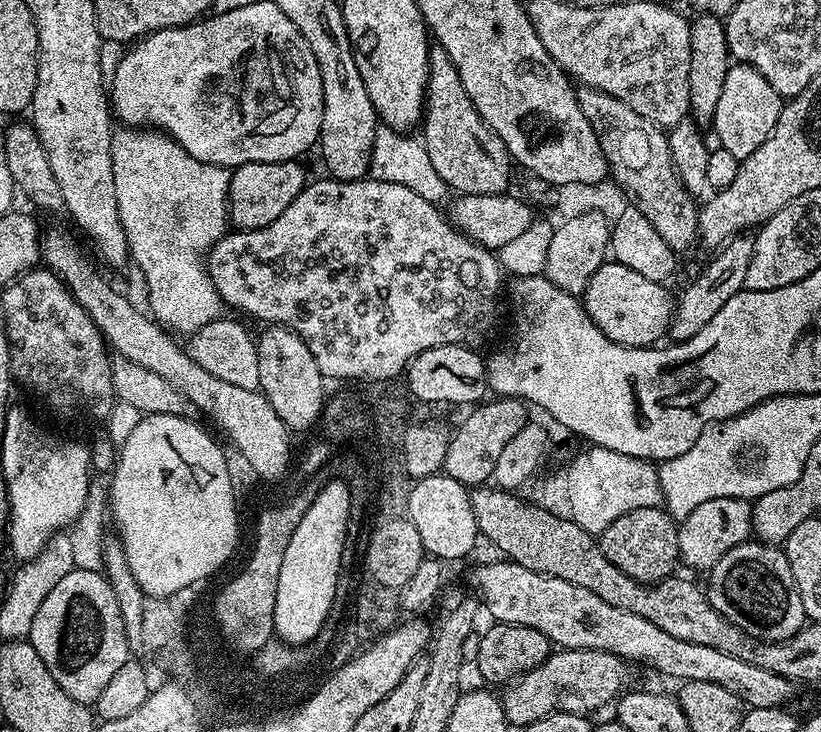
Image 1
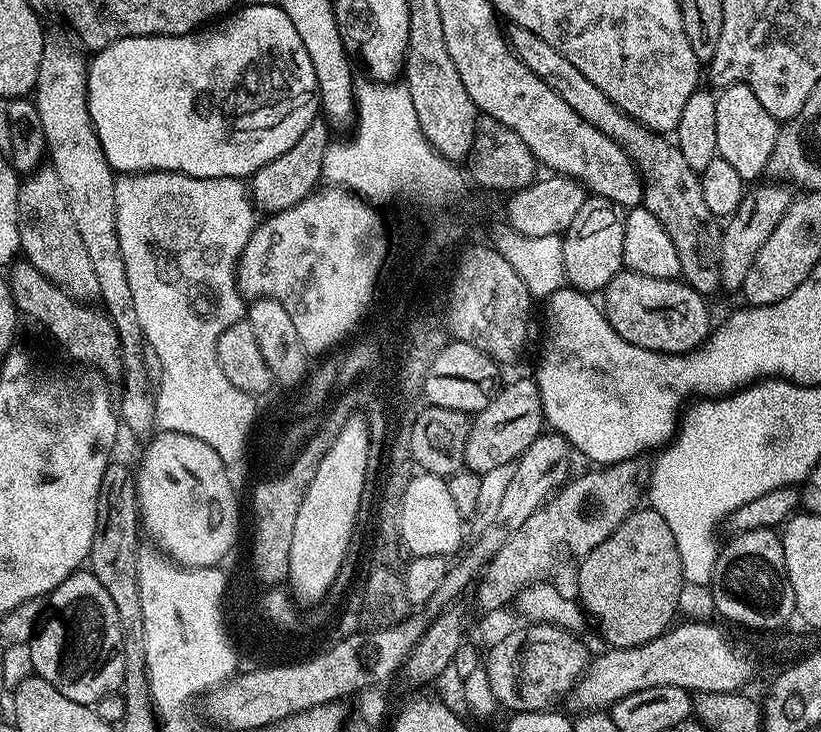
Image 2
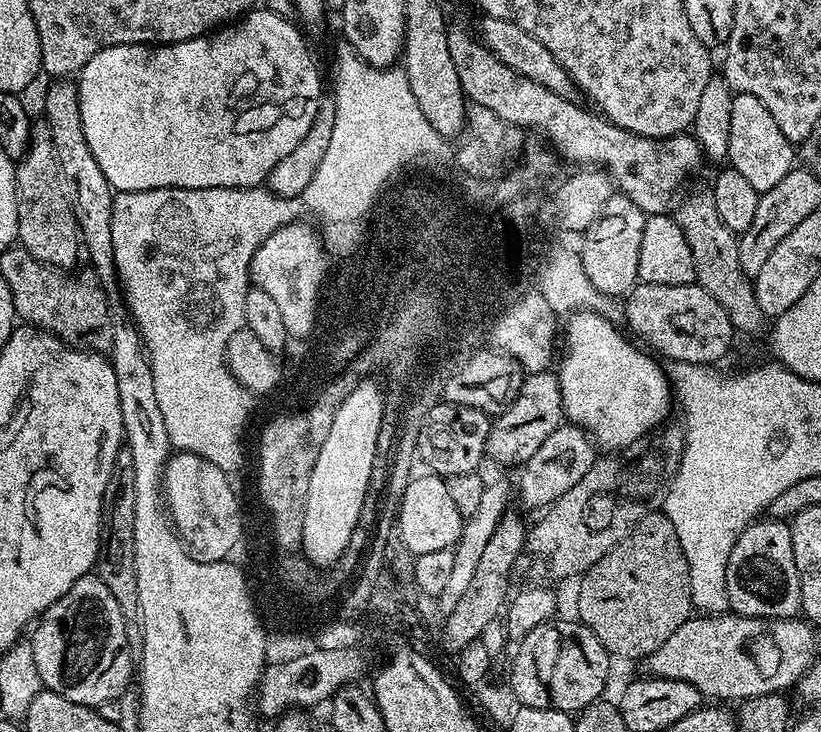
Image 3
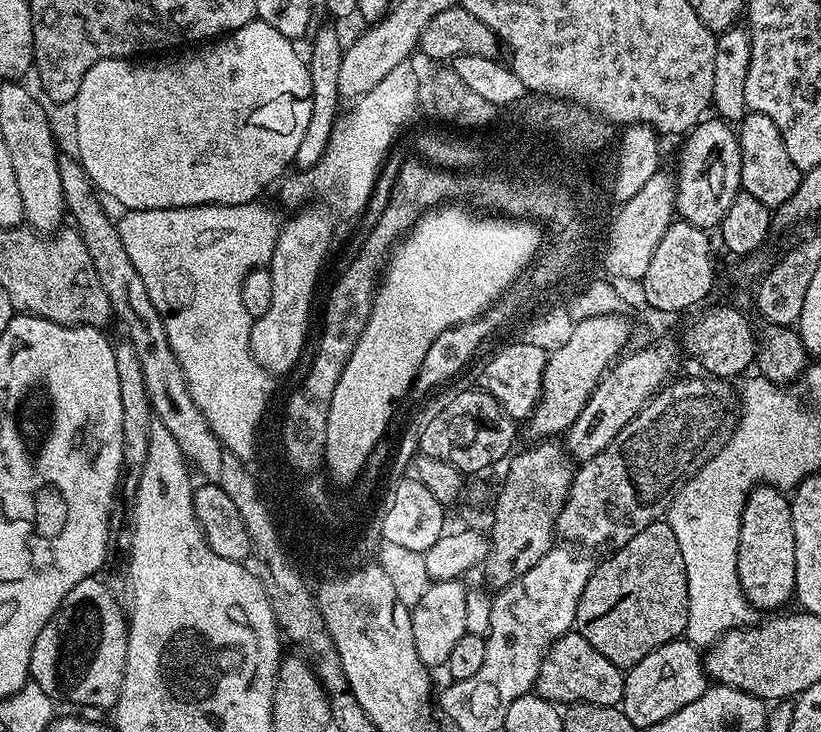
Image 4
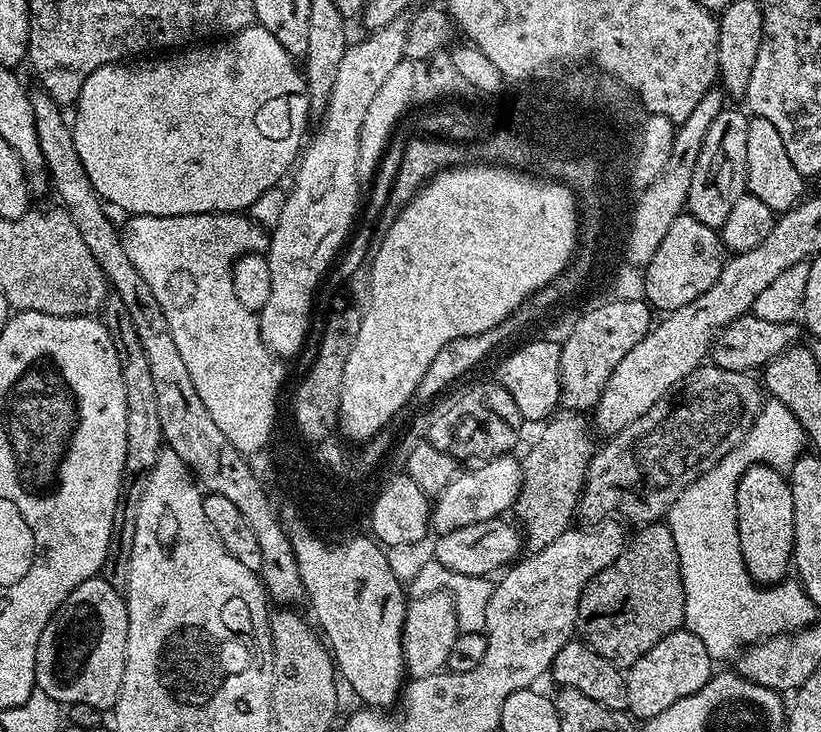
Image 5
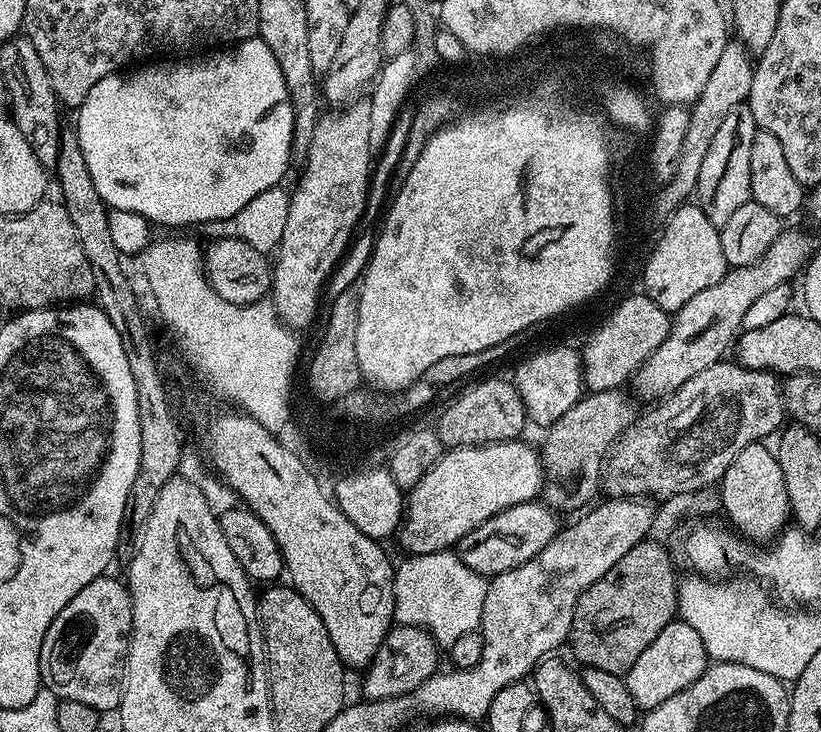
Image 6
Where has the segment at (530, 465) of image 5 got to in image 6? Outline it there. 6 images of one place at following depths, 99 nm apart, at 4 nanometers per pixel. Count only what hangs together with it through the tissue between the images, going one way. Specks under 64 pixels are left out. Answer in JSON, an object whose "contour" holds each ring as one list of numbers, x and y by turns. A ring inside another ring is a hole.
{"contour":[[620,388,588,392,558,422,547,425,542,447,544,466,543,503,557,513,587,509,602,488,604,462,613,444,638,415,630,397]]}

